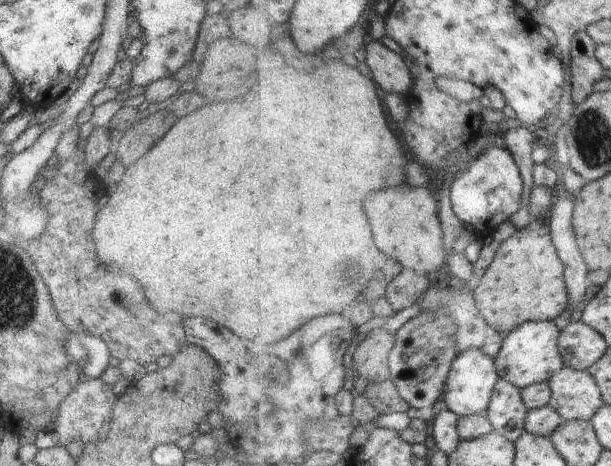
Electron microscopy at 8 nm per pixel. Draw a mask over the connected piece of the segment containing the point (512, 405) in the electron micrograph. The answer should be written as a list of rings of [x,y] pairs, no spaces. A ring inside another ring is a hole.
[[[500,378],[487,413],[495,430],[517,443],[527,431],[529,412],[523,389],[511,380]]]

